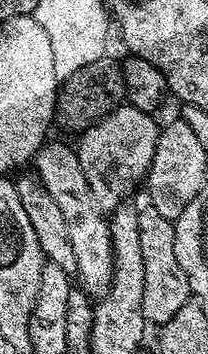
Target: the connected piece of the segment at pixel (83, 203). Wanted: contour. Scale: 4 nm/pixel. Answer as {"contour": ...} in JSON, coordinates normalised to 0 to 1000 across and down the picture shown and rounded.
{"contour":[[[260,395],[197,412],[192,432],[163,449],[163,489],[192,514],[260,554],[298,610],[317,619],[337,655],[337,692],[356,701],[365,737],[361,782],[385,785],[380,805],[409,831],[447,847],[505,842],[538,799],[548,723],[529,678],[524,619],[505,613],[452,554],[433,520],[413,520],[413,486],[394,486],[380,432],[303,398]]]}

